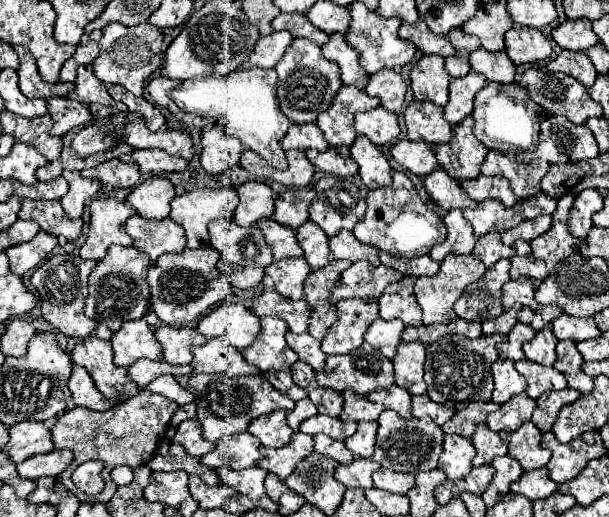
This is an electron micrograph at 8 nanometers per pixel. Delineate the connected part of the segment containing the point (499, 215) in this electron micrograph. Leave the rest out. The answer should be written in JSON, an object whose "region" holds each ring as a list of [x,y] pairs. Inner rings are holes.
{"region":[[[542,193],[542,201],[540,199],[528,199],[518,203],[516,207],[504,207],[502,203],[498,203],[496,199],[486,199],[482,203],[478,203],[476,209],[464,209],[464,217],[466,221],[474,227],[474,233],[486,235],[490,231],[502,233],[508,229],[514,229],[518,223],[526,221],[526,219],[534,219],[540,213],[542,215],[550,215],[556,209],[556,199]]]}

